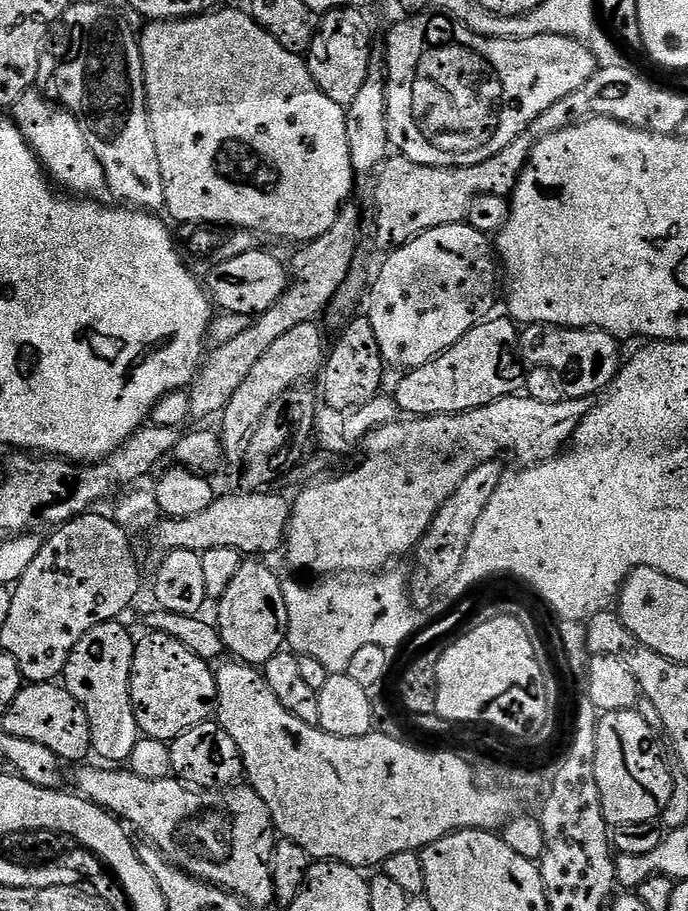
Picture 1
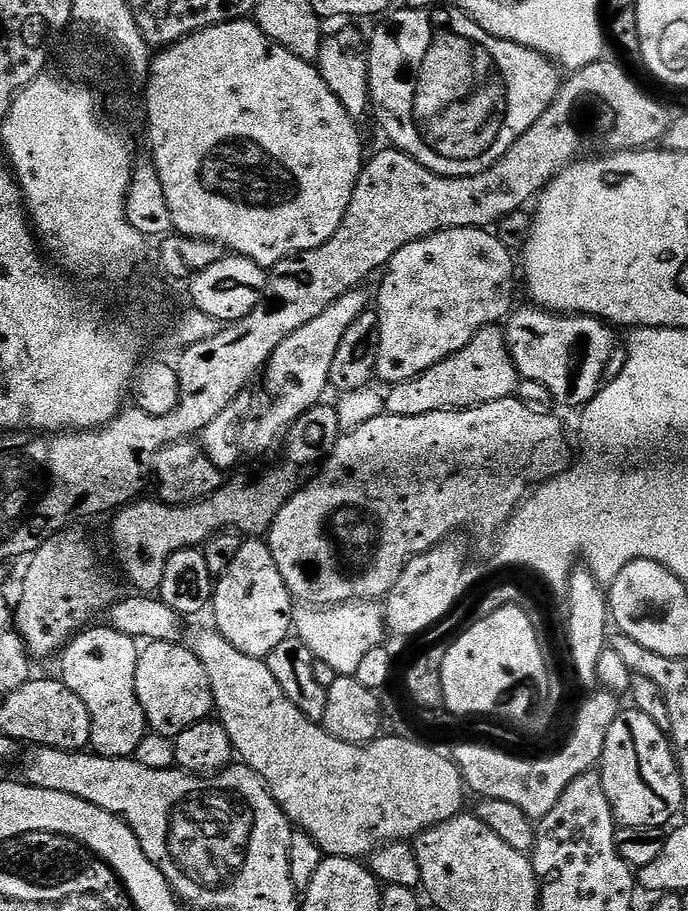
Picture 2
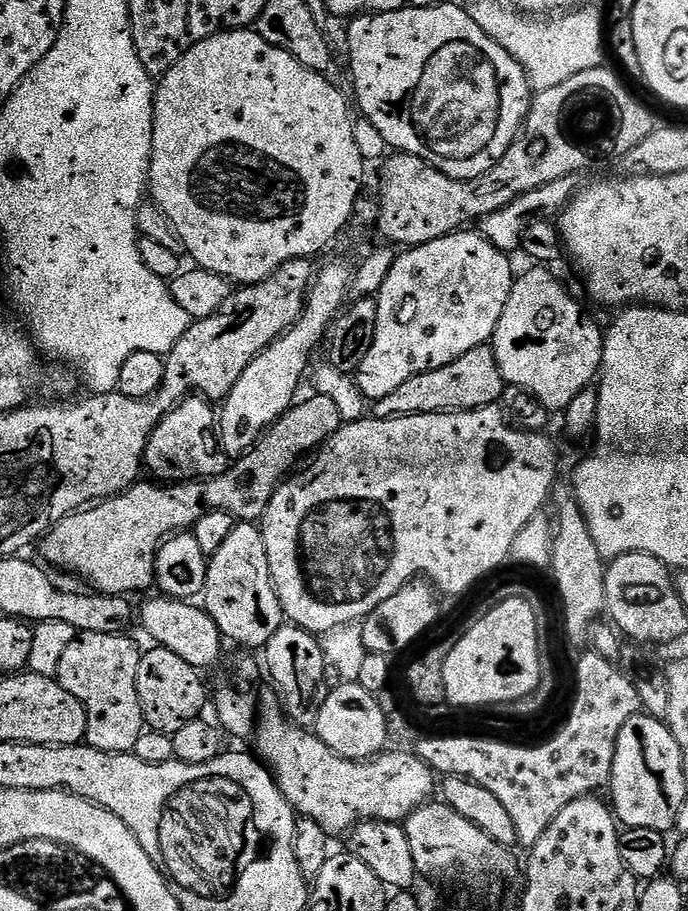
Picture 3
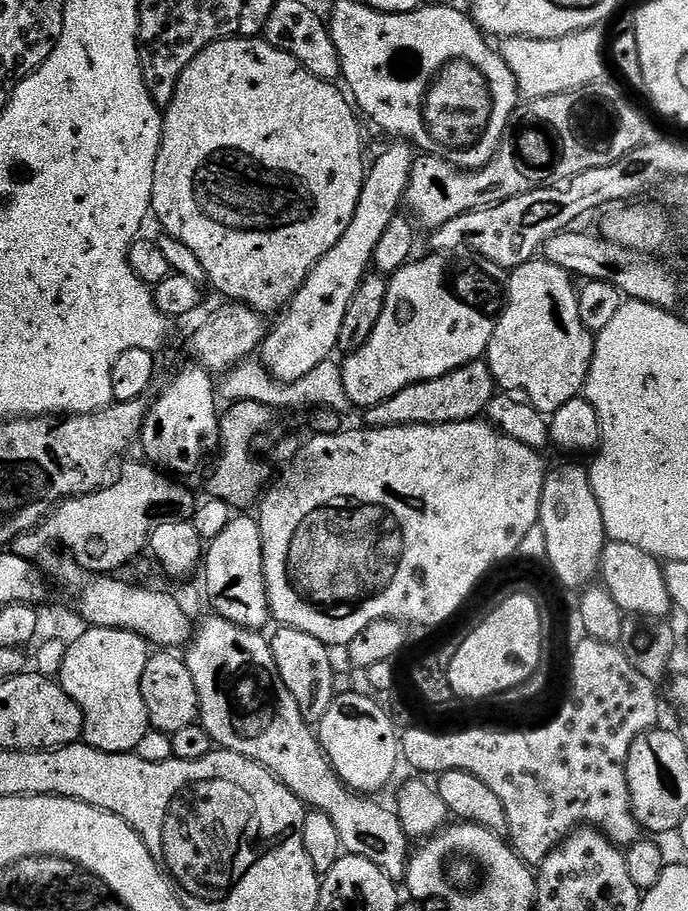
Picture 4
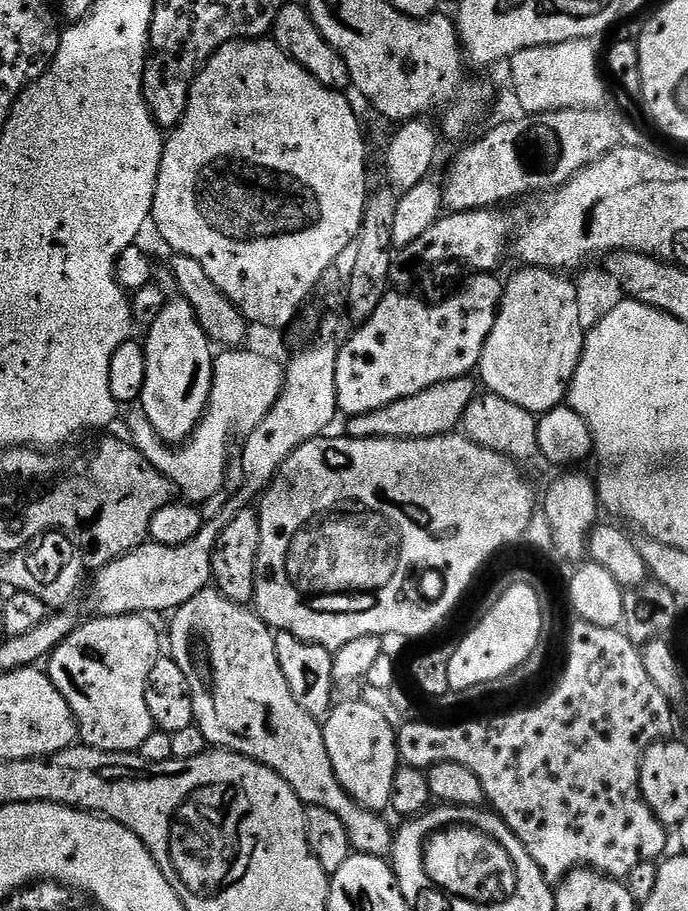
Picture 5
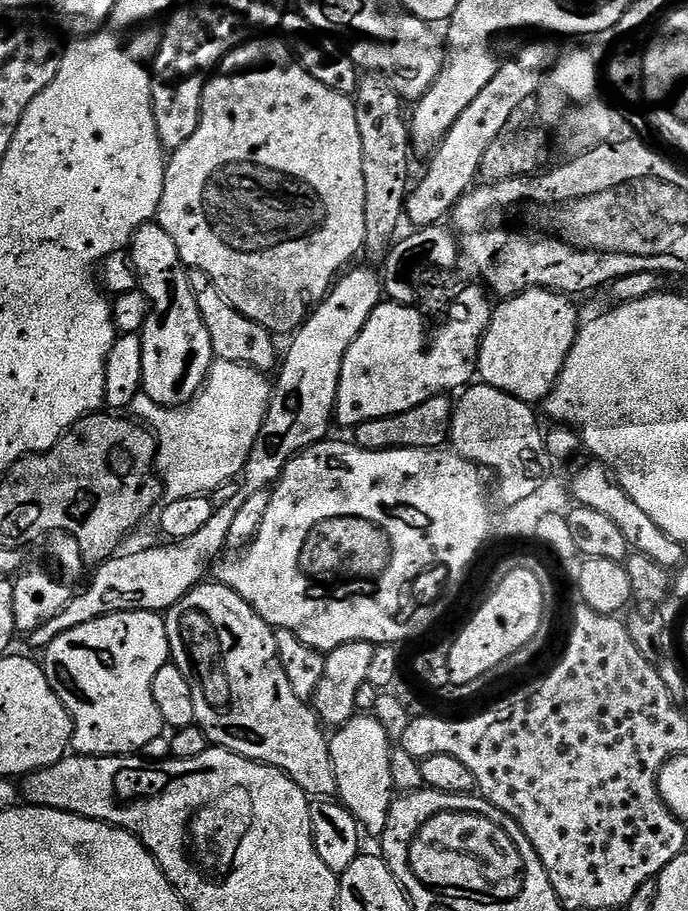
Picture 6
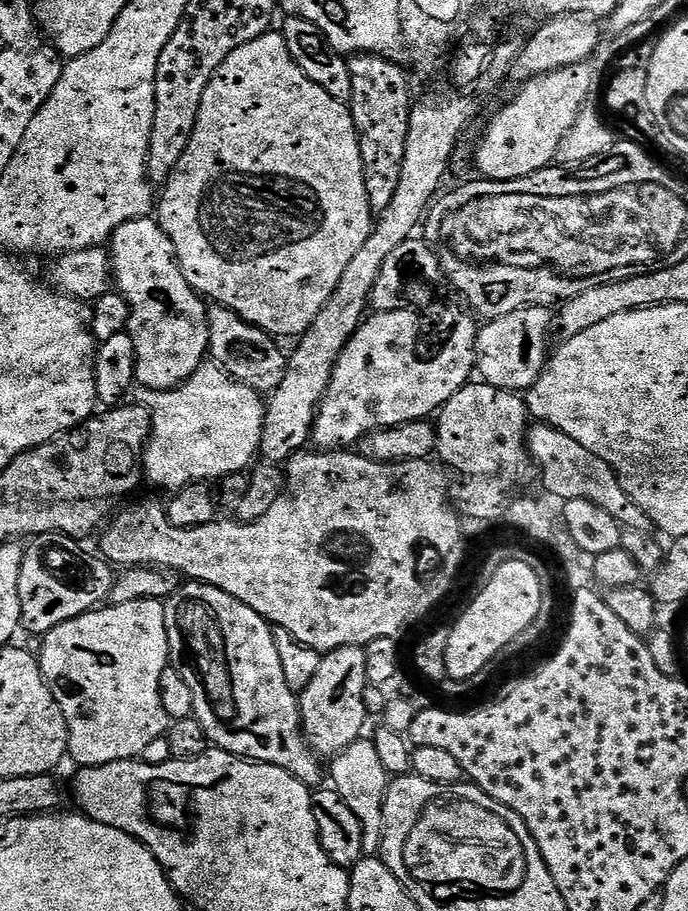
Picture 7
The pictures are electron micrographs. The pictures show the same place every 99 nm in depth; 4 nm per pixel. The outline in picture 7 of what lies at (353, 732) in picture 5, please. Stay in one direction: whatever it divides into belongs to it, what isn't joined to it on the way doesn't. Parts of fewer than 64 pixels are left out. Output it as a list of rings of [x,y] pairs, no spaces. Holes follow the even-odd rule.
[[[368,738],[355,740],[346,751],[340,752],[331,764],[331,787],[342,798],[342,802],[346,802],[350,810],[354,810],[358,822],[362,822],[365,857],[375,857],[381,851],[384,839],[384,796],[390,783],[386,766],[382,766],[382,761],[378,759],[378,750],[374,750],[371,739]]]

